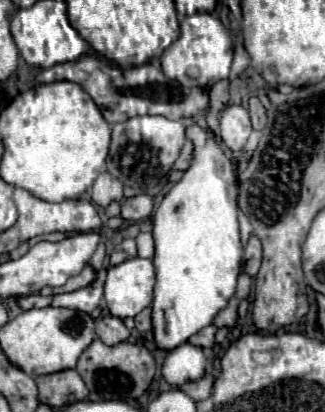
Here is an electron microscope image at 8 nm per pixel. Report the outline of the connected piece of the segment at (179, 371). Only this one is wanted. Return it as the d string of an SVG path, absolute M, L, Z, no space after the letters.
M182 343L166 355L162 363L162 377L174 387L182 387L188 381L200 379L204 375L204 365L206 357L202 349Z

